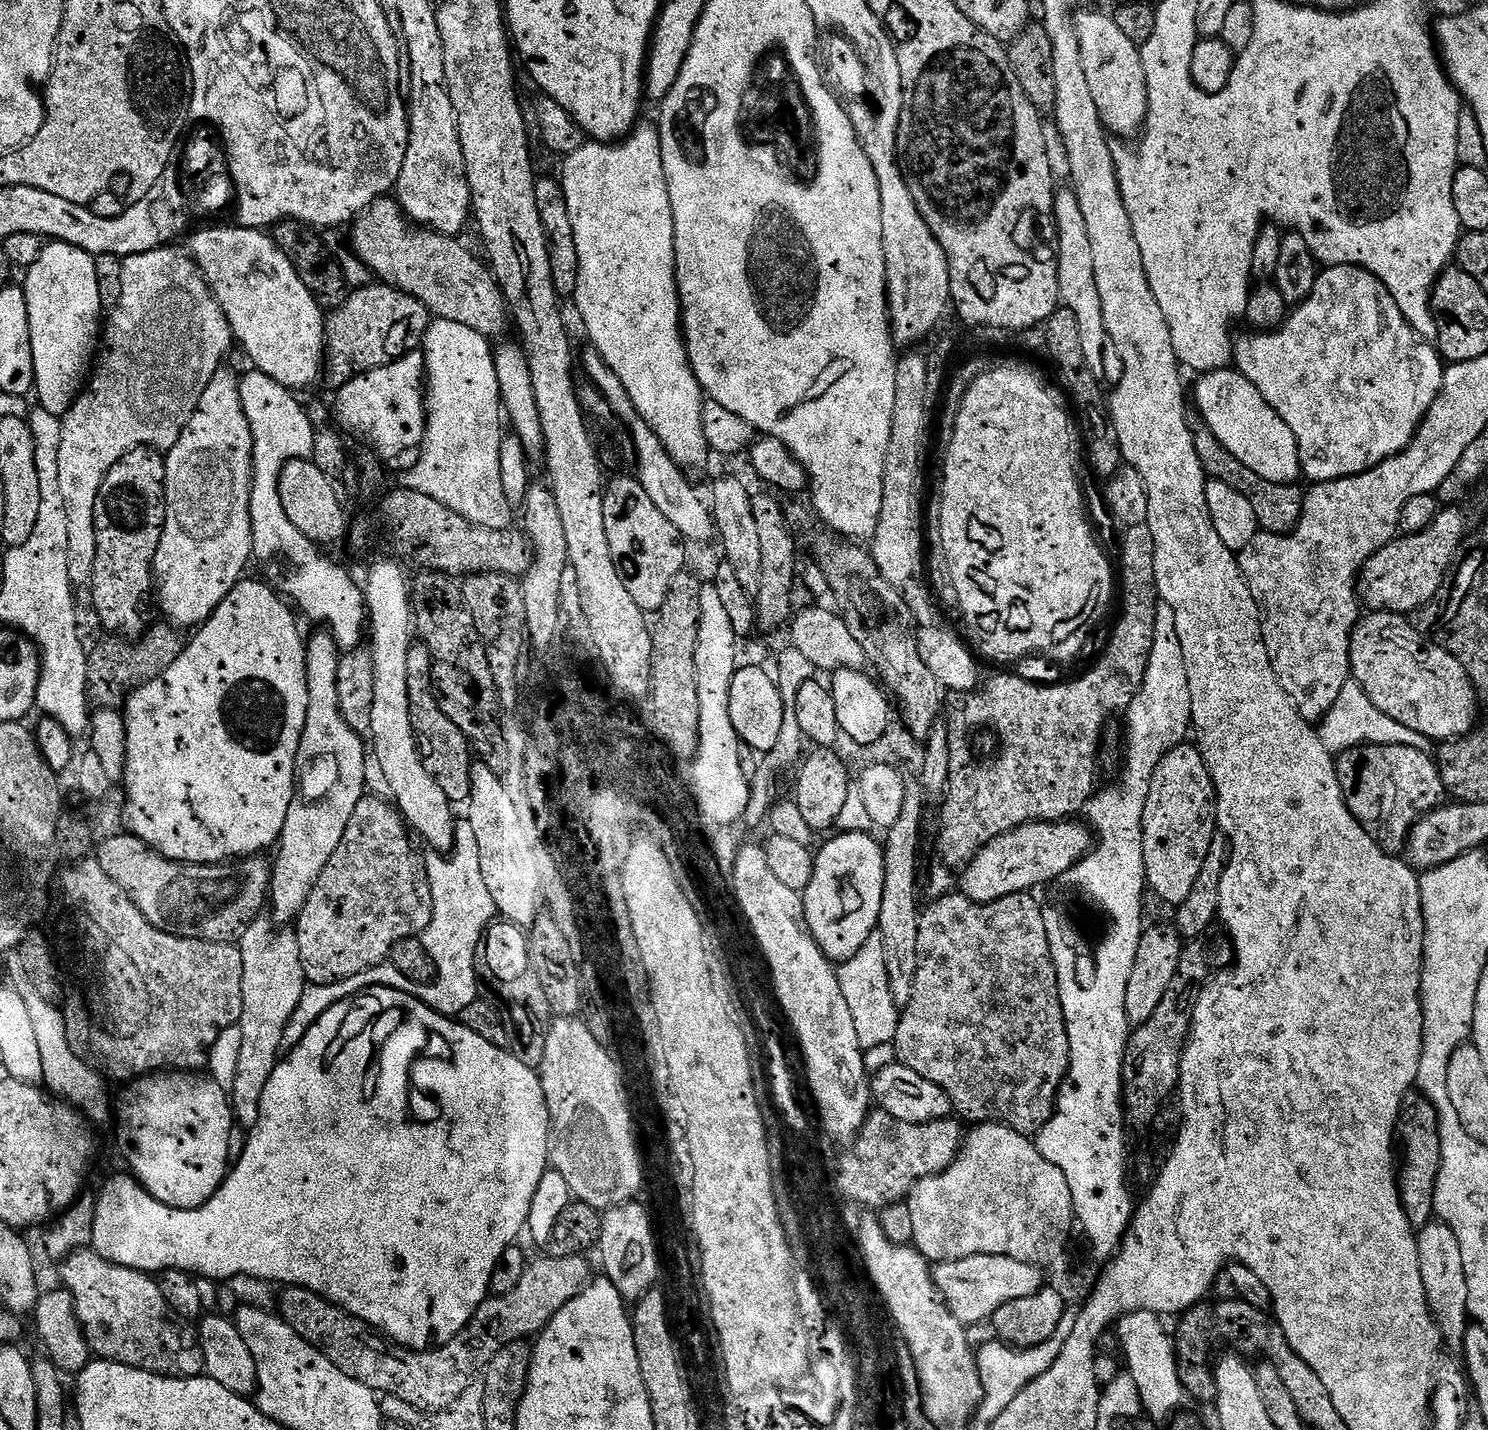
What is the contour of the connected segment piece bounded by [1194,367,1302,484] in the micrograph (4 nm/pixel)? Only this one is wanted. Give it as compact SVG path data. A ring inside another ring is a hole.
M1231 367L1205 372L1196 384L1195 411L1210 426L1214 438L1258 478L1271 484L1296 484L1301 479L1300 451L1290 426L1258 394L1258 390L1241 372Z

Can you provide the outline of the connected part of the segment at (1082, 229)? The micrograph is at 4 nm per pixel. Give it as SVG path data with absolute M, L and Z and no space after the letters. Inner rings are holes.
M1057 191L1056 194L1056 259L1058 261L1058 286L1060 304L1074 314L1082 341L1082 354L1090 374L1101 386L1115 386L1122 382L1124 363L1114 338L1106 330L1106 318L1102 318L1102 297L1098 295L1098 282L1094 282L1094 254L1090 251L1090 234L1086 230L1086 217L1078 206L1075 191Z

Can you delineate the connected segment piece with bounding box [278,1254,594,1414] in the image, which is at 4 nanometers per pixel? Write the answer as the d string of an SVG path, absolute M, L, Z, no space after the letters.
M545 1256L545 1260L533 1259L529 1263L522 1282L518 1282L518 1290L485 1300L468 1327L449 1344L426 1352L403 1348L337 1304L305 1288L285 1287L281 1291L284 1293L280 1296L278 1314L299 1336L306 1338L306 1342L326 1354L342 1374L350 1374L350 1378L377 1394L402 1398L402 1402L417 1412L435 1414L448 1409L473 1384L502 1346L513 1344L515 1340L528 1340L543 1332L554 1314L584 1291L593 1279L594 1273L584 1256Z

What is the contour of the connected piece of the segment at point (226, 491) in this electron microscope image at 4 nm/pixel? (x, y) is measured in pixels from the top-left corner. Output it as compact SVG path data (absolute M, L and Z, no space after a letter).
M225 366L220 369L214 378L210 378L210 386L206 386L206 394L198 402L190 422L182 430L178 442L173 448L167 449L164 465L166 466L166 482L164 483L164 493L166 494L166 522L162 530L162 542L156 551L156 557L152 563L152 574L154 577L154 596L160 599L160 608L165 612L167 619L173 625L181 629L195 629L214 614L214 610L234 590L234 586L239 584L245 575L244 567L248 564L248 559L253 559L252 550L252 427L248 421L248 415L244 409L244 399L240 393L240 376L232 373L231 367Z

